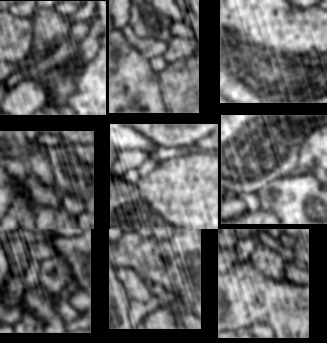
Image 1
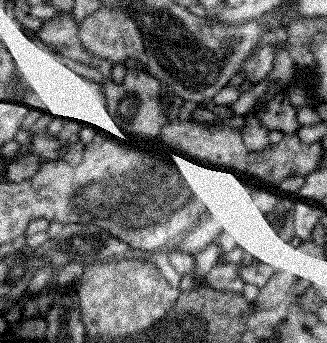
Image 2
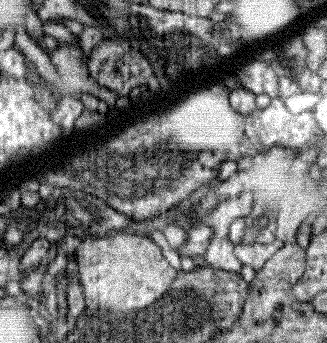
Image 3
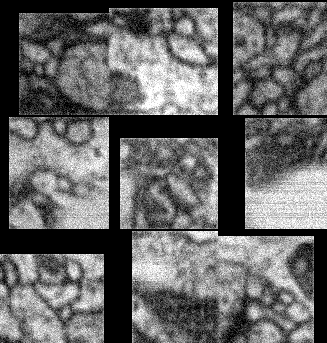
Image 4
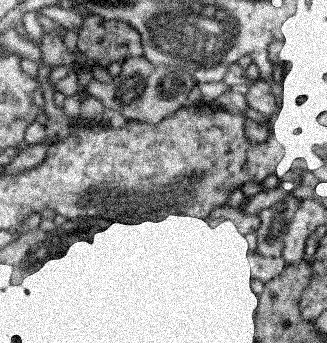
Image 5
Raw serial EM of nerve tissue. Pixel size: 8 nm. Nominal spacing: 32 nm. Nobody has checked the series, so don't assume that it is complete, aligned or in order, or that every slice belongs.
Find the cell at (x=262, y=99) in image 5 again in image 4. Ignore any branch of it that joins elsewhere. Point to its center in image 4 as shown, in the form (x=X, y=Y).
(x=264, y=336)

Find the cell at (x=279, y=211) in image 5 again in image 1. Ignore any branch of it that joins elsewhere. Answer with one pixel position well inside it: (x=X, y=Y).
(x=146, y=22)

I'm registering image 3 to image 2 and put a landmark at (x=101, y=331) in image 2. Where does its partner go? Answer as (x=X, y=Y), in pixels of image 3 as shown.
(x=100, y=307)

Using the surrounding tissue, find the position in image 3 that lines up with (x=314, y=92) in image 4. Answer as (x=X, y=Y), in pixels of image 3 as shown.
(x=45, y=127)

